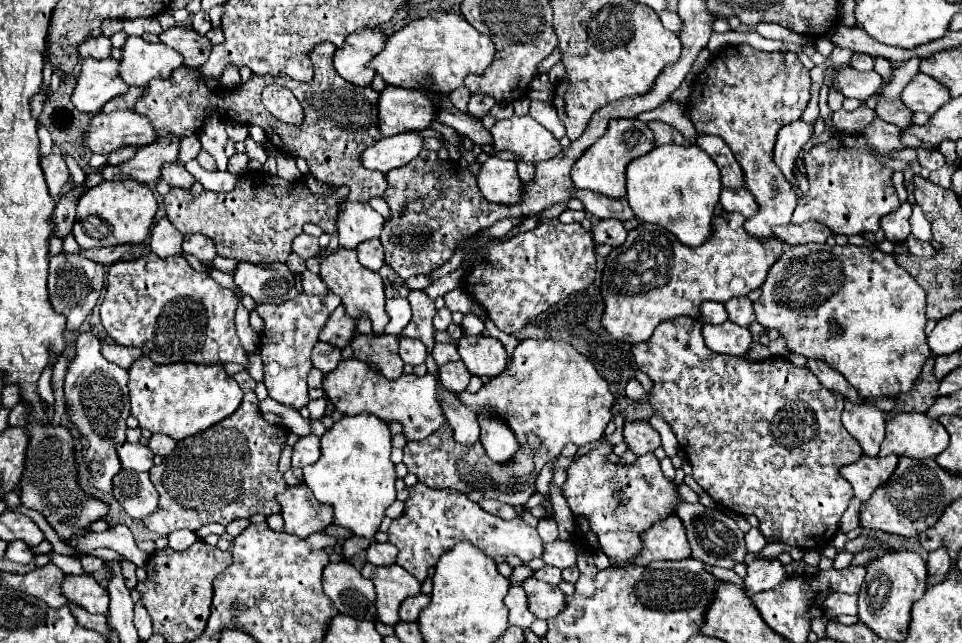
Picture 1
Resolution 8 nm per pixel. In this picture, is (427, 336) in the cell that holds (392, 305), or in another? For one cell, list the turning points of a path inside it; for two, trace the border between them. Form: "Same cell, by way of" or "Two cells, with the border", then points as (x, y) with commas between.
Two cells, with the border (401, 336), (403, 329), (409, 324), (409, 321), (411, 321), (412, 317), (411, 304), (409, 303), (409, 300), (407, 298)

